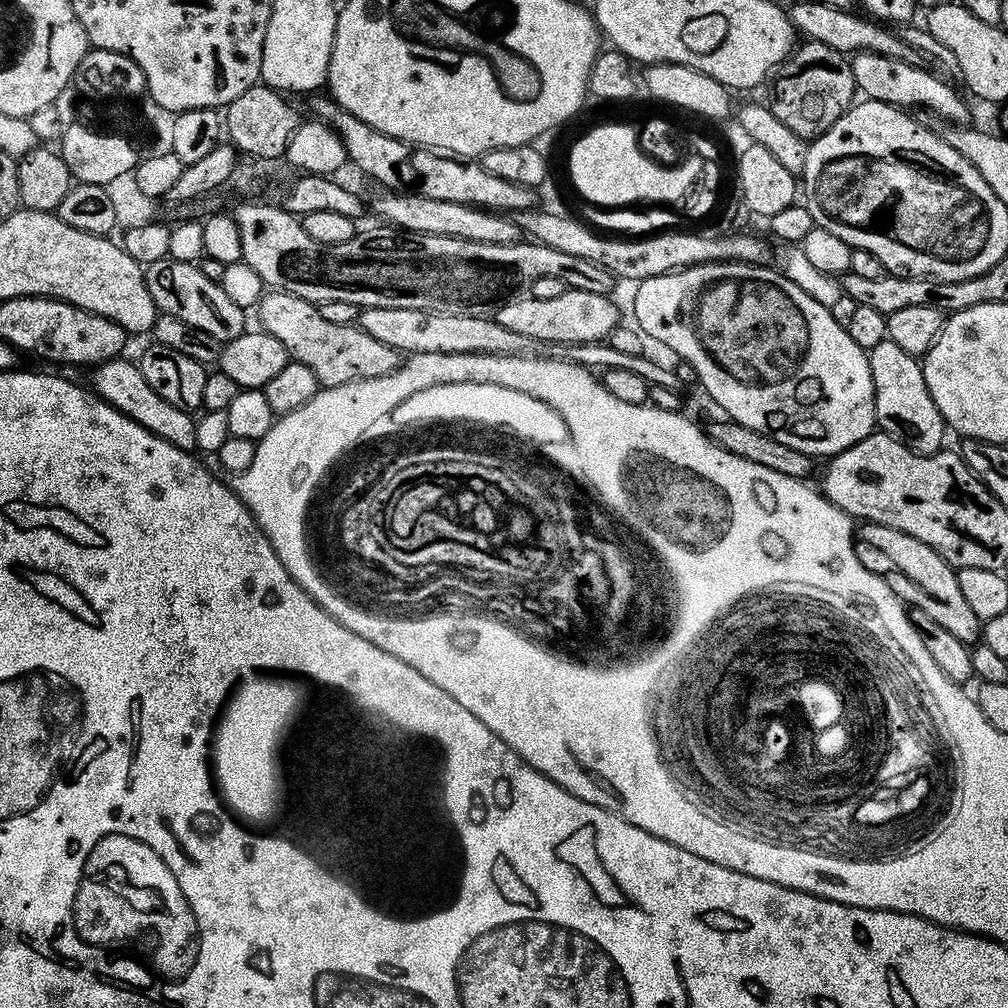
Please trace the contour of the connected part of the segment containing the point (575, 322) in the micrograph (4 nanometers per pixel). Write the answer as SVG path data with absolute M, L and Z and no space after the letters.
M569 288L558 298L534 298L529 294L495 309L494 318L499 324L506 326L506 330L514 330L514 334L526 334L526 338L531 340L599 344L607 341L608 335L622 320L620 308L612 299L611 295L603 296L577 288Z

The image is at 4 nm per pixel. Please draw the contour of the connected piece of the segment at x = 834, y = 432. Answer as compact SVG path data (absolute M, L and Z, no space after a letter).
M741 260L714 261L709 264L690 265L674 272L664 273L658 277L646 278L635 285L636 297L632 300L632 312L636 315L635 323L649 341L661 340L674 357L694 366L698 372L699 387L708 391L708 396L721 408L727 419L737 420L742 426L750 426L750 430L758 430L770 438L778 438L786 446L804 452L806 455L819 458L837 456L842 450L854 446L854 442L862 442L877 427L876 403L874 402L874 382L868 365L868 354L865 349L850 338L847 328L834 322L832 310L822 306L822 302L814 302L806 290L794 286L783 271L763 264L747 264Z

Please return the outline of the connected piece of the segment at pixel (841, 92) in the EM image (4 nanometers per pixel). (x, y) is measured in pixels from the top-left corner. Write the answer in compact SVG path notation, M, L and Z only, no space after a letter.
M810 39L793 47L787 60L771 77L771 84L770 107L774 118L794 130L798 138L809 142L826 134L826 130L830 130L830 126L842 118L842 114L852 107L858 96L851 59L843 52Z

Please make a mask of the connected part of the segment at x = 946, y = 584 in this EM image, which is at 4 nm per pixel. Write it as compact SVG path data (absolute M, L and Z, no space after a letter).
M867 522L859 527L860 533L855 533L854 543L858 562L862 562L866 570L881 576L901 602L930 614L930 618L939 622L949 634L954 634L954 638L969 646L981 639L982 621L974 610L970 610L962 595L956 577L957 569L944 561L933 548L926 546L926 542L918 542L918 538L902 530Z

